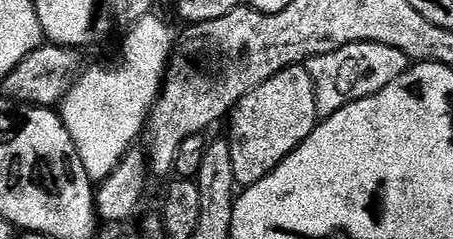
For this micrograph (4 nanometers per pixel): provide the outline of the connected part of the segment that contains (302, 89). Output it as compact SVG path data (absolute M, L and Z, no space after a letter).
M308 67L284 68L279 74L267 78L267 82L255 86L255 90L251 90L251 94L244 96L233 107L227 120L227 125L229 124L227 139L231 146L231 166L235 169L235 178L238 185L254 184L262 180L267 174L275 171L313 133L318 123L317 95Z

